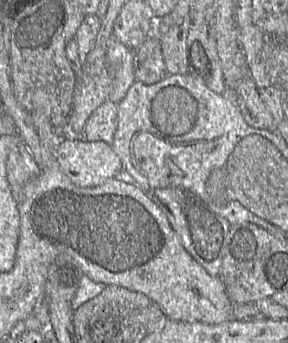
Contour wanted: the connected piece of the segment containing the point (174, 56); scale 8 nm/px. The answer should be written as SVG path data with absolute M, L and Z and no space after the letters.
M185 17L181 24L175 24L160 36L160 44L168 74L187 74L187 37L191 17Z

